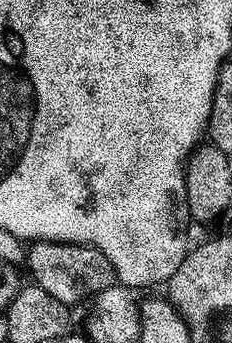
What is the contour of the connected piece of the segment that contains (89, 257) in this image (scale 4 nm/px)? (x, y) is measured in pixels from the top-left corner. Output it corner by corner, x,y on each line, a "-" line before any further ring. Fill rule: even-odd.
32,241
25,254
25,270
29,278
31,273
30,281
34,285
49,292
53,300
61,300
68,308
74,307
74,302
86,303
94,299
96,294
117,282
113,264
109,264
109,260
99,249
76,242

